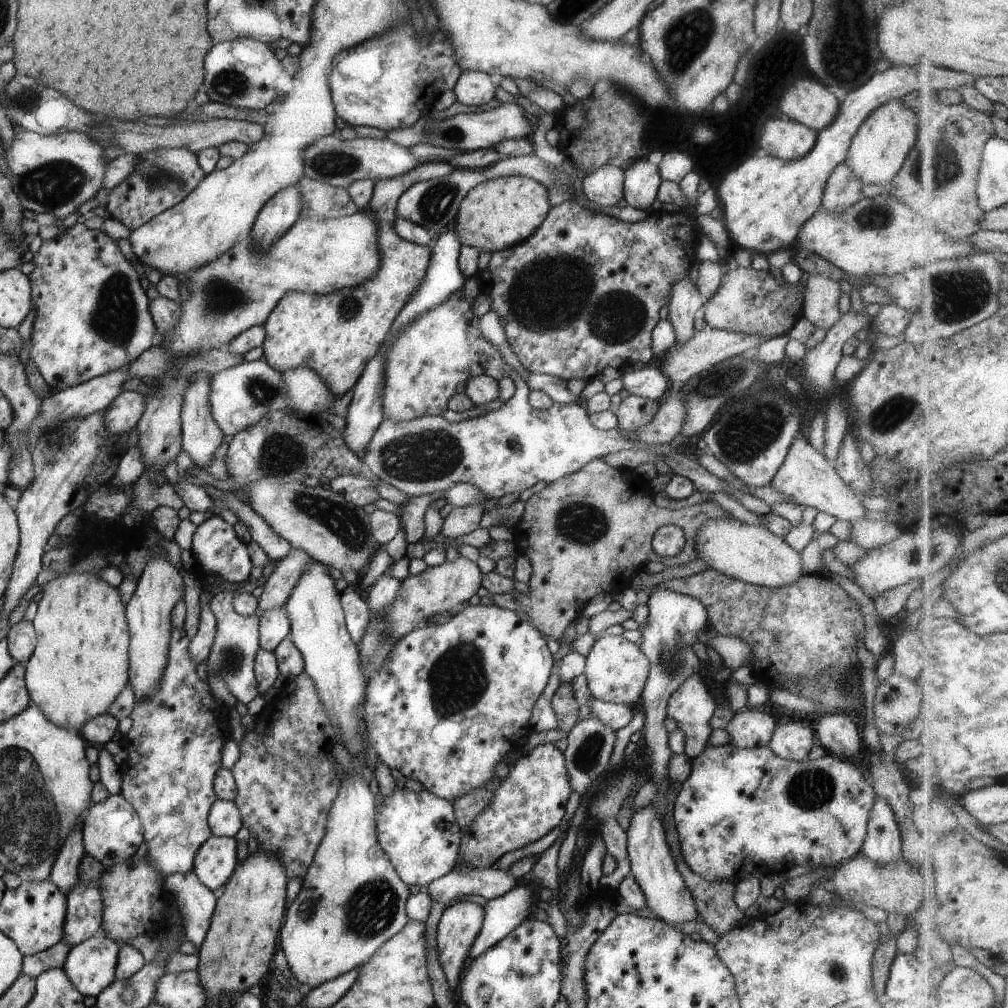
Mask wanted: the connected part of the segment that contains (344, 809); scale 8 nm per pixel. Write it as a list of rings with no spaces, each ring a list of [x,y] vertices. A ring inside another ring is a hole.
[[[347,774],[346,779],[341,781],[327,814],[325,834],[315,849],[307,872],[301,878],[301,888],[295,900],[284,910],[278,932],[277,949],[283,951],[289,970],[299,983],[307,984],[311,989],[363,965],[385,940],[399,932],[408,921],[405,903],[410,895],[409,888],[397,876],[395,868],[379,846],[375,834],[373,794],[359,774]]]

